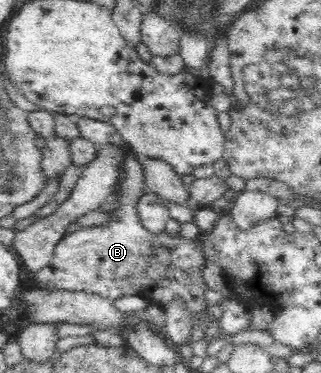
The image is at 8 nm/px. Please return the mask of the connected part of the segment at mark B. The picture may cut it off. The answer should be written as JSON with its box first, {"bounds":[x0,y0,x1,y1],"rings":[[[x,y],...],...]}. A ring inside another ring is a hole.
{"bounds":[35,154,208,319],"rings":[[[133,154],[126,160],[124,167],[126,172],[120,184],[122,204],[114,211],[116,217],[106,225],[93,225],[71,234],[66,233],[53,248],[48,264],[35,272],[35,278],[40,283],[40,288],[84,291],[110,301],[138,295],[150,300],[150,304],[166,307],[177,295],[185,301],[193,319],[198,310],[205,310],[207,306],[204,291],[208,287],[204,285],[200,271],[204,264],[204,250],[198,239],[179,242],[177,236],[171,238],[166,232],[156,236],[148,234],[135,211],[135,204],[142,196],[140,162]],[[160,248],[162,256],[154,257]],[[170,252],[173,252],[173,256],[168,258]]]}

